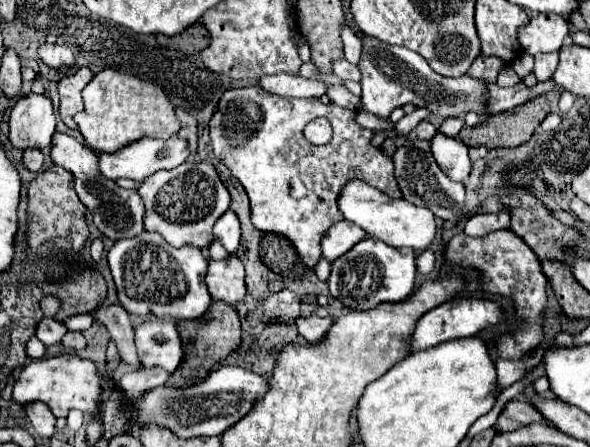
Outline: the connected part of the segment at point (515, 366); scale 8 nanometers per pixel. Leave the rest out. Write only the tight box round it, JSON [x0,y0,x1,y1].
[496,347,544,389]

